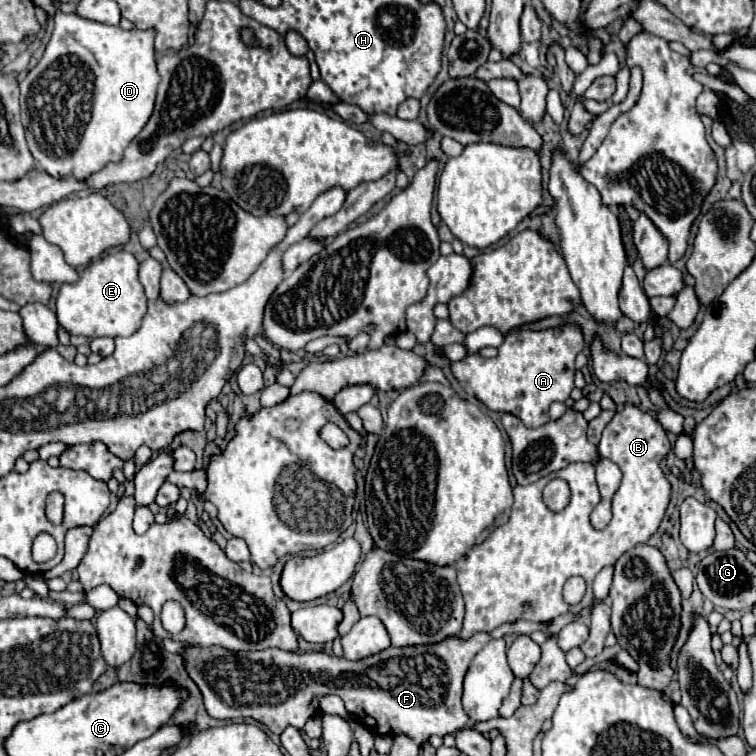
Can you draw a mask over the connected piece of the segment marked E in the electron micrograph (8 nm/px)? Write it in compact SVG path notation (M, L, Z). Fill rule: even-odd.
M125 250L111 252L103 258L93 260L89 266L83 268L77 282L61 284L61 290L57 294L57 322L59 322L59 326L63 326L69 334L87 336L87 338L131 336L131 332L135 332L139 328L139 324L147 312L147 298L145 298L145 290L139 282L137 270L139 270L139 262L135 260L135 256L131 252L125 252Z

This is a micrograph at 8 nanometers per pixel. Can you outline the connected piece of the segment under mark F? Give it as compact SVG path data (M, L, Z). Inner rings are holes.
M479 632L473 634L467 640L461 640L459 636L449 636L435 644L423 644L423 646L405 646L395 648L389 646L373 656L367 656L363 660L347 660L337 658L327 652L283 652L279 648L269 648L263 652L231 652L221 646L195 646L185 644L181 650L185 672L191 676L191 680L199 686L205 710L213 718L231 720L231 718L255 718L263 722L271 732L281 734L283 728L295 726L303 728L305 722L319 710L319 702L327 694L337 694L343 702L349 714L359 718L365 726L375 730L375 734L381 736L399 736L405 734L413 742L423 744L433 734L447 736L455 734L459 728L465 728L467 714L461 706L461 692L463 692L463 676L473 660L473 656L487 644L489 634Z

